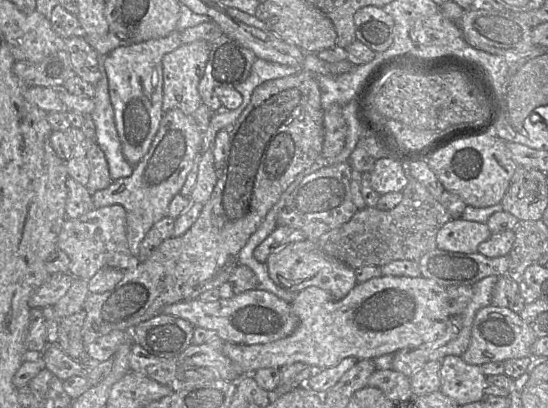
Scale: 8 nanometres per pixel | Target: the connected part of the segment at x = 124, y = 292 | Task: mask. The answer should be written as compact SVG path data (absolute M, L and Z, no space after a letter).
M300 70L300 72L292 76L262 83L253 91L249 104L239 116L235 124L228 130L230 134L229 154L222 168L218 170L218 180L209 200L203 204L202 211L191 228L179 237L170 237L163 240L160 246L147 260L139 262L134 268L125 270L123 278L112 289L103 293L89 292L83 304L83 310L86 312L86 317L82 327L82 336L85 346L97 338L107 335L113 331L131 332L139 323L162 313L165 306L181 301L196 299L201 293L210 289L219 288L223 283L228 282L230 276L239 265L239 253L246 245L251 235L259 228L268 212L278 202L281 195L295 180L296 176L309 168L321 156L324 142L324 120L321 105L321 91L315 75L311 72Z

